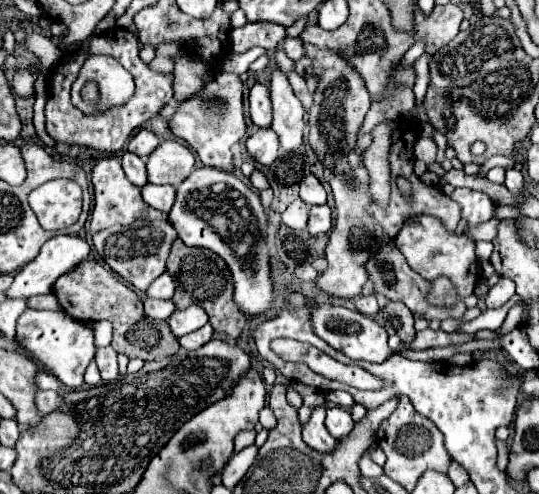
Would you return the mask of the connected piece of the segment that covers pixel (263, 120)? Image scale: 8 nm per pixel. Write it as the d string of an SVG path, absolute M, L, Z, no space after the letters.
M254 84L250 90L250 118L256 126L270 126L272 122L272 104L270 90L264 84Z

